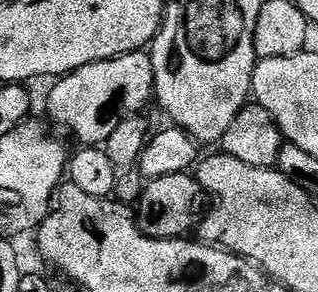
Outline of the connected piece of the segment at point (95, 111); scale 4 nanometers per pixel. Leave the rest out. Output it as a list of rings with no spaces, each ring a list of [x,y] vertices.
[[[145,50],[84,65],[61,76],[55,83],[58,84],[46,99],[51,121],[88,147],[105,145],[108,137],[112,137],[112,129],[122,123],[127,113],[142,113],[155,98],[154,66]]]

